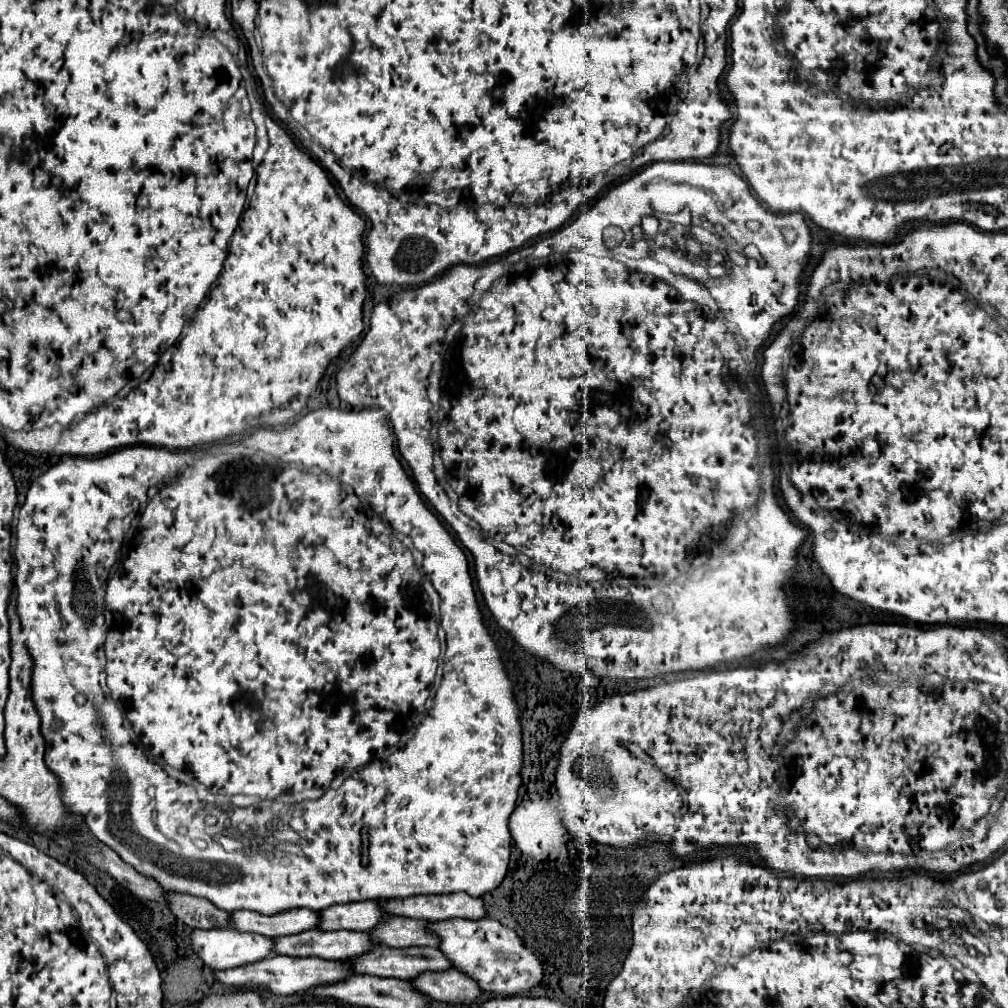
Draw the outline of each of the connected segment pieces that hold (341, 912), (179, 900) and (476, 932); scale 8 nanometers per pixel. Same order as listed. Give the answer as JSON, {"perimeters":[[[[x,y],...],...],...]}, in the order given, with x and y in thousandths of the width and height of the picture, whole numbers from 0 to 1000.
{"perimeters":[[[[375,893],[333,897],[317,905],[317,919],[313,921],[321,925],[331,925],[331,923],[361,925],[361,923],[369,923],[373,915],[379,911],[385,911],[385,907],[379,905]]],[[[167,885],[165,893],[169,905],[188,921],[226,921],[228,907],[214,901],[204,891],[194,891],[190,887]]],[[[450,911],[440,915],[427,915],[425,925],[437,931],[435,940],[440,944],[444,952],[448,952],[448,960],[472,972],[478,982],[498,988],[510,988],[536,976],[540,968],[536,952],[520,938],[516,929],[502,919],[496,919],[496,915],[488,911],[476,913]]]]}

